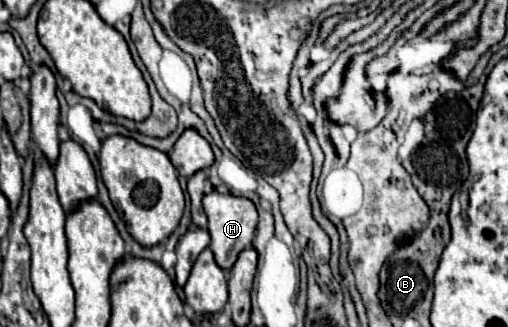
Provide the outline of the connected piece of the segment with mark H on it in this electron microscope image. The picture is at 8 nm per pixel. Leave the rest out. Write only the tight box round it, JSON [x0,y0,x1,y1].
[203,189,257,269]

